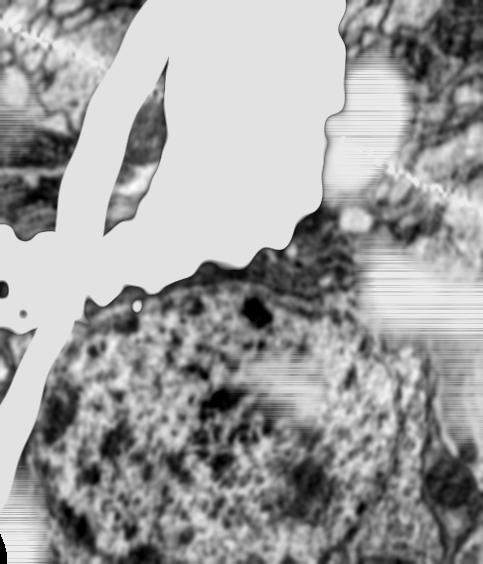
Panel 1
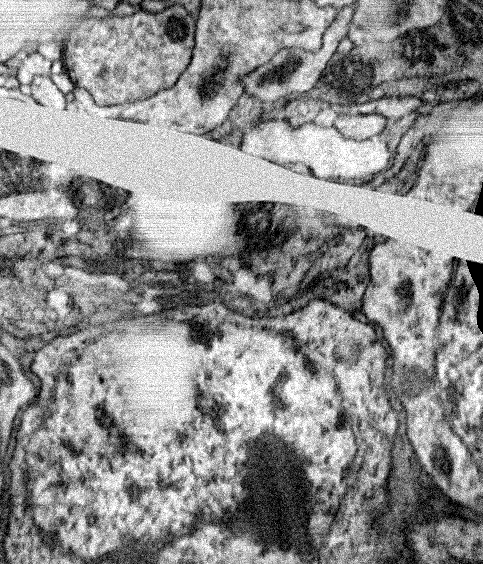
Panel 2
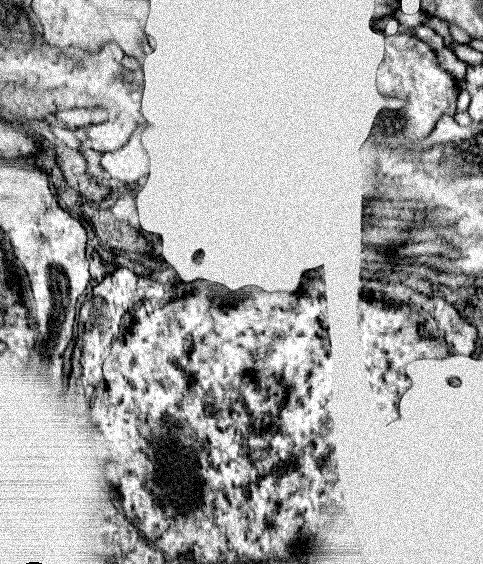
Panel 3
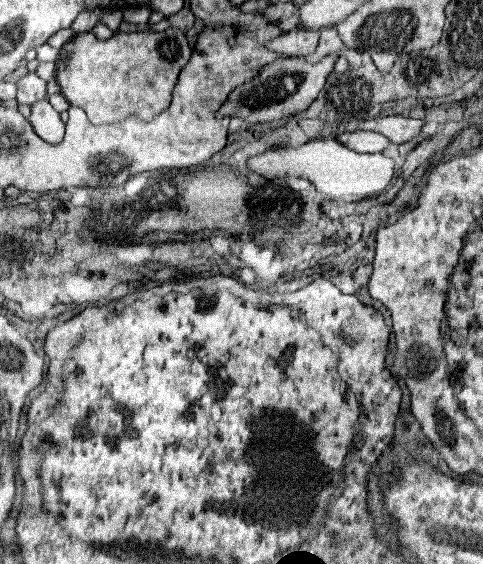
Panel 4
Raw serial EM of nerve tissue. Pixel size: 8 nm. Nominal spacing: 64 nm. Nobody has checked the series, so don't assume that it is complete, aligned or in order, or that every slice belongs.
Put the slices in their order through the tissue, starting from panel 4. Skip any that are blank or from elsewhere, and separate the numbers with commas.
4, 2, 3, 1

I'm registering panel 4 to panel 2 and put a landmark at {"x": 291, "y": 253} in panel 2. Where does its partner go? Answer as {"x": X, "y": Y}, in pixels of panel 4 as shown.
{"x": 295, "y": 234}

